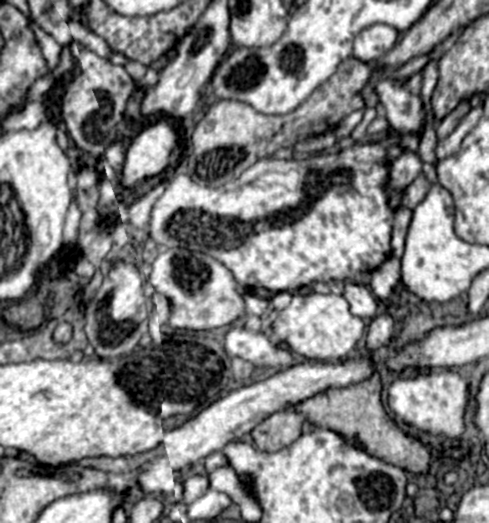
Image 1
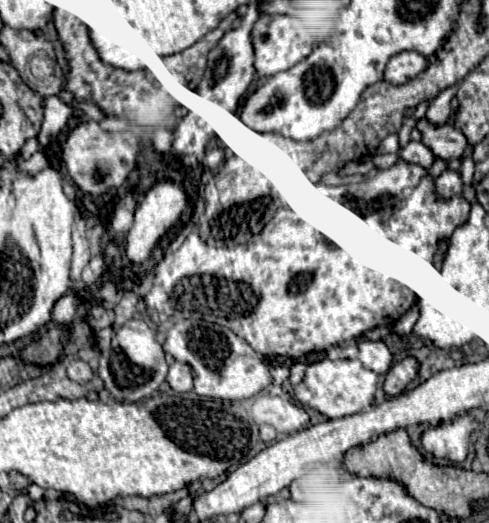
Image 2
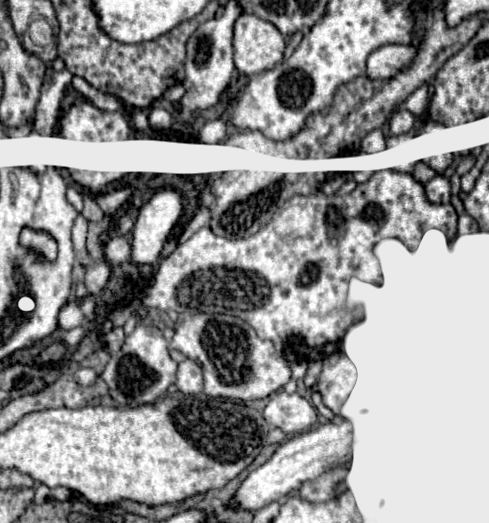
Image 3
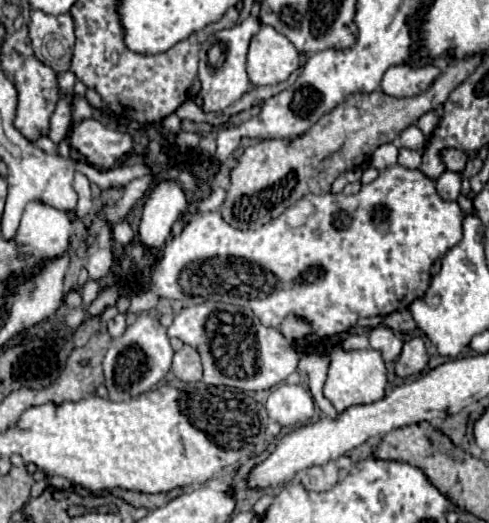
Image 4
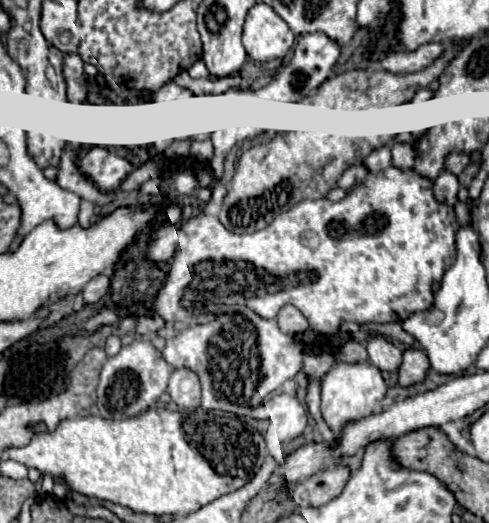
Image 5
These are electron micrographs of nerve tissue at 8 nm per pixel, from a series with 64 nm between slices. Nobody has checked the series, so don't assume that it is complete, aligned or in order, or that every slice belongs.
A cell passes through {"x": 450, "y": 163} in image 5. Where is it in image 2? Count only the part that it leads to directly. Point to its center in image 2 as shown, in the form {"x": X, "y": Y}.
{"x": 447, "y": 142}

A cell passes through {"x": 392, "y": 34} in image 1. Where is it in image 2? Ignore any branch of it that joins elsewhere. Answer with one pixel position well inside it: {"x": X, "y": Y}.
{"x": 402, "y": 68}

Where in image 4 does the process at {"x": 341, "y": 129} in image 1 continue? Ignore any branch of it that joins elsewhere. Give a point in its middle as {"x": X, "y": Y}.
{"x": 386, "y": 157}

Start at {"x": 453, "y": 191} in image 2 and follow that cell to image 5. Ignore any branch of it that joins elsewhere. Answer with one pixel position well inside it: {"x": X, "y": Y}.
{"x": 446, "y": 188}

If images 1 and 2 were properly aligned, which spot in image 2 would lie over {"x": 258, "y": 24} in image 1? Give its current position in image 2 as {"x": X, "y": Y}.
{"x": 282, "y": 51}

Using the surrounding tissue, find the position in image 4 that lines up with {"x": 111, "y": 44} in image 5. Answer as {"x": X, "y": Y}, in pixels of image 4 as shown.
{"x": 111, "y": 74}

